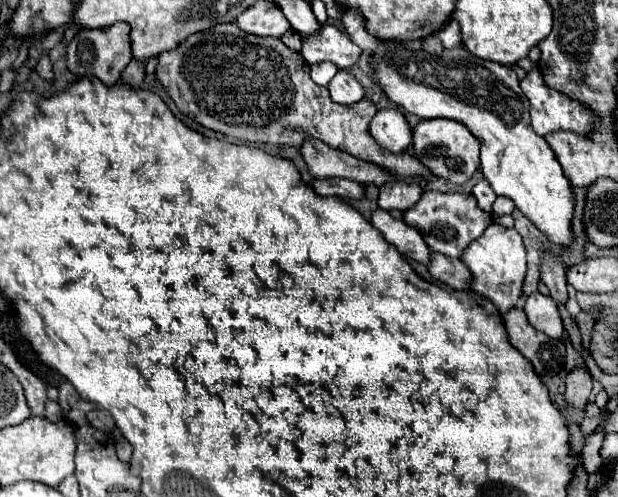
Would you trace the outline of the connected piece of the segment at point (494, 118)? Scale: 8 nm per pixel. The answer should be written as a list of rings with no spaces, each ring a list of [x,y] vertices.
[[[378,46],[374,52],[374,66],[376,66],[376,80],[388,94],[388,98],[408,112],[420,116],[422,120],[428,118],[450,118],[462,122],[478,140],[480,140],[480,164],[482,174],[490,182],[492,190],[498,196],[510,196],[518,210],[558,248],[570,250],[574,242],[572,236],[572,218],[576,208],[576,198],[572,192],[572,184],[566,178],[562,166],[558,166],[554,152],[550,150],[546,138],[534,134],[530,126],[530,112],[528,112],[528,98],[520,92],[520,80],[510,66],[502,66],[498,62],[482,60],[468,50],[444,50],[440,56],[432,56],[424,50],[396,50],[388,54],[384,46]]]

